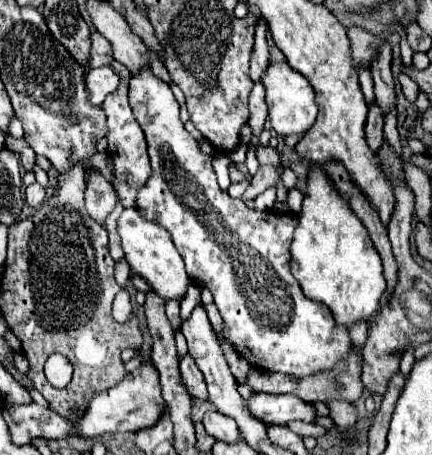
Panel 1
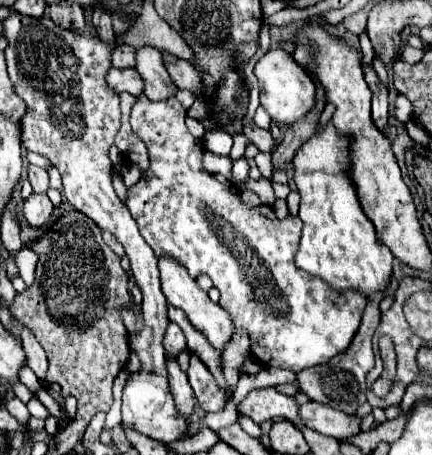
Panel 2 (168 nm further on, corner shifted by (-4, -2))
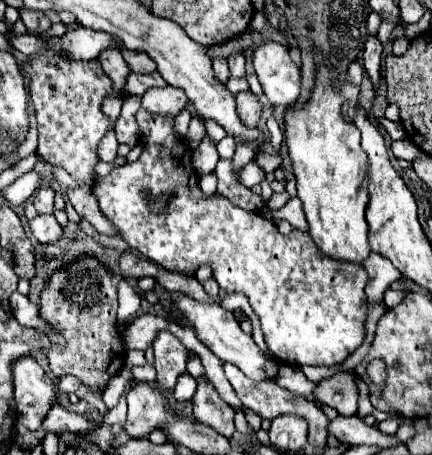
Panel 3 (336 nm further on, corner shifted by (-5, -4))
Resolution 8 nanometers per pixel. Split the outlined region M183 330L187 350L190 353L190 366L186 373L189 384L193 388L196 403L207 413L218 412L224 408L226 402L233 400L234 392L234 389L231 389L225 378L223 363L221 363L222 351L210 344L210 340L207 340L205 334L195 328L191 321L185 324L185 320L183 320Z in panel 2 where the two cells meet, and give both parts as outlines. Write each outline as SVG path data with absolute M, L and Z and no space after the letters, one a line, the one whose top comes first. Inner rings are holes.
M183 320L183 330L190 355L197 356L207 366L208 371L214 376L216 385L219 385L220 391L224 393L226 402L233 400L234 389L227 384L223 363L221 363L222 351L210 344L210 340L207 340L205 334L195 328L191 321L185 324Z
M190 355L190 366L187 369L189 384L193 388L196 403L205 412L218 412L226 405L224 393L216 385L214 376L208 371L207 366L195 355Z

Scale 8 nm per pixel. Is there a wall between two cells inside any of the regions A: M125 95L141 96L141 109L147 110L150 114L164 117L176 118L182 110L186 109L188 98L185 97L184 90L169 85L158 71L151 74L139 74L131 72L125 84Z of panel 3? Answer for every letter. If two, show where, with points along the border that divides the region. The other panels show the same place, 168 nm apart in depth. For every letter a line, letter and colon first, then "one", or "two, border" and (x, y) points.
A: two, border (169, 85), (152, 86), (141, 96)

